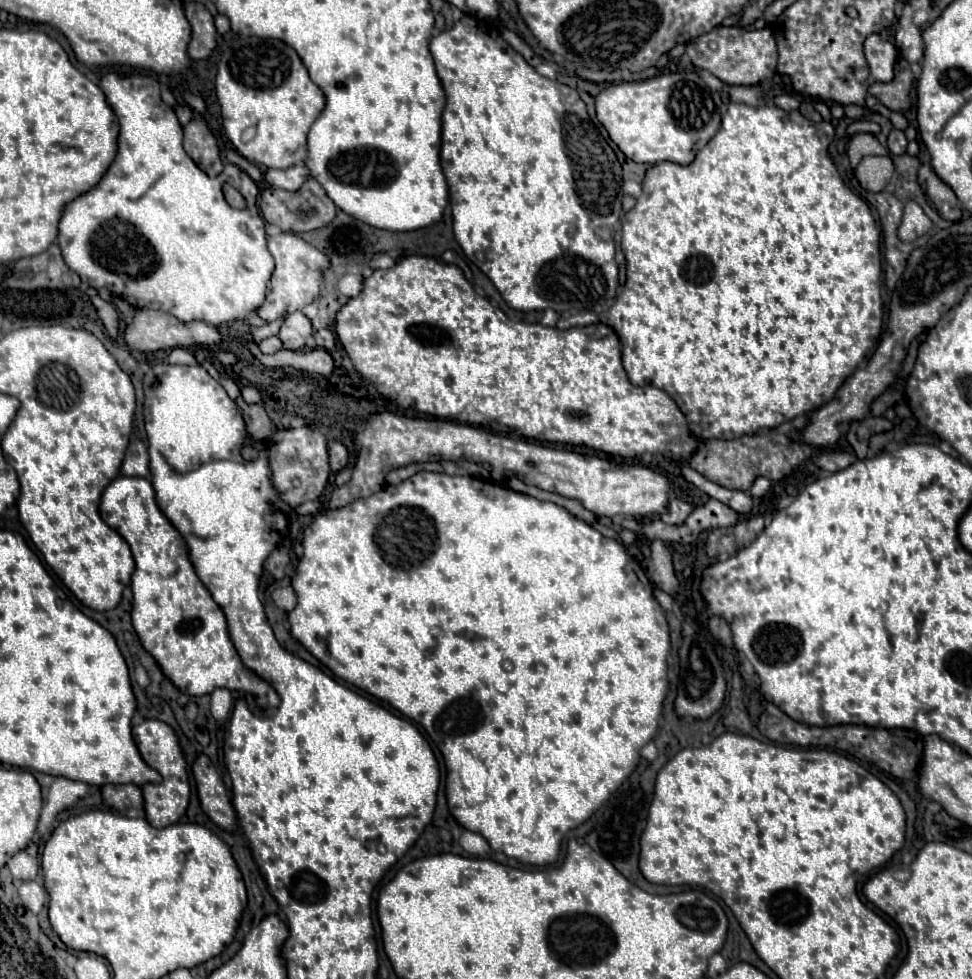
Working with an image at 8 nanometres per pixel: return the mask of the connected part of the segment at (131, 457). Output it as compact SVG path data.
M131 442L125 458L123 458L123 466L121 466L121 474L125 476L149 476L149 456L147 450L141 442Z

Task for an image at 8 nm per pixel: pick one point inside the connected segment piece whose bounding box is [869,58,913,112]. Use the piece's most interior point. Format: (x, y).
(895, 95)

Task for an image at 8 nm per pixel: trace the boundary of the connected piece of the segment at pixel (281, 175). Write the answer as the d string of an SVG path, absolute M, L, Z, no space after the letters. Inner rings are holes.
M295 164L291 168L285 170L275 170L269 168L265 172L265 180L273 186L273 188L283 188L283 190L299 190L301 184L305 182L305 178L309 178L309 170L305 168L305 164Z

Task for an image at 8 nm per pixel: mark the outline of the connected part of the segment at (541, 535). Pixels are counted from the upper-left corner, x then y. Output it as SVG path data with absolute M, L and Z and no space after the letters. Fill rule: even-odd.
M419 472L419 474L411 476L409 480L401 482L395 488L385 486L383 490L371 494L369 498L359 498L353 504L347 504L347 506L337 508L337 510L327 510L325 514L317 516L303 532L303 556L297 562L291 586L297 592L297 606L287 614L289 626L291 626L291 636L295 640L299 640L337 678L341 678L341 680L345 680L345 682L369 692L371 696L375 696L379 700L389 702L403 716L407 716L411 720L415 720L417 724L421 724L425 728L425 732L431 736L431 740L437 744L437 748L441 750L443 758L445 758L445 768L447 768L447 778L445 778L445 788L447 790L445 792L447 792L447 806L449 806L451 816L463 828L481 834L489 842L491 850L503 852L505 856L517 858L519 862L529 862L529 864L535 864L535 866L545 866L555 862L555 858L559 854L561 838L571 828L583 824L611 796L611 792L615 792L621 786L621 782L635 770L635 766L639 762L639 750L653 738L653 734L657 730L657 720L661 716L663 698L667 694L669 626L667 626L663 608L659 606L659 602L653 596L653 584L645 576L645 570L641 568L641 564L625 552L623 544L619 544L617 540L601 536L587 522L575 518L565 508L561 508L561 506L557 506L553 502L539 502L533 496L519 494L519 492L513 492L513 490L505 490L505 488L501 488L501 486L489 482L489 480L479 480L479 478L473 478L473 476L447 476L447 474L437 474L437 472Z

